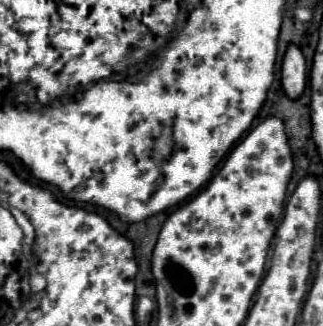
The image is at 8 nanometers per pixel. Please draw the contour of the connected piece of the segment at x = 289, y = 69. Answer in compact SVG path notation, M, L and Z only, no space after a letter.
M291 45L287 49L287 53L283 57L283 65L281 65L281 85L289 99L297 99L303 93L305 79L307 79L305 57L299 47Z

